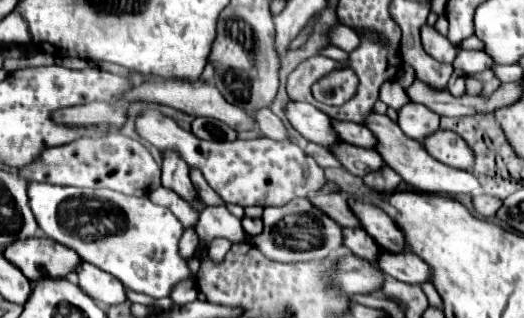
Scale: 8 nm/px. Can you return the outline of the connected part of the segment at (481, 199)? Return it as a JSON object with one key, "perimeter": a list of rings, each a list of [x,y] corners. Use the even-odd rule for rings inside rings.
{"perimeter":[[[479,195],[479,197],[473,197],[473,207],[481,217],[489,219],[497,213],[497,209],[501,207],[501,201],[491,195]]]}

